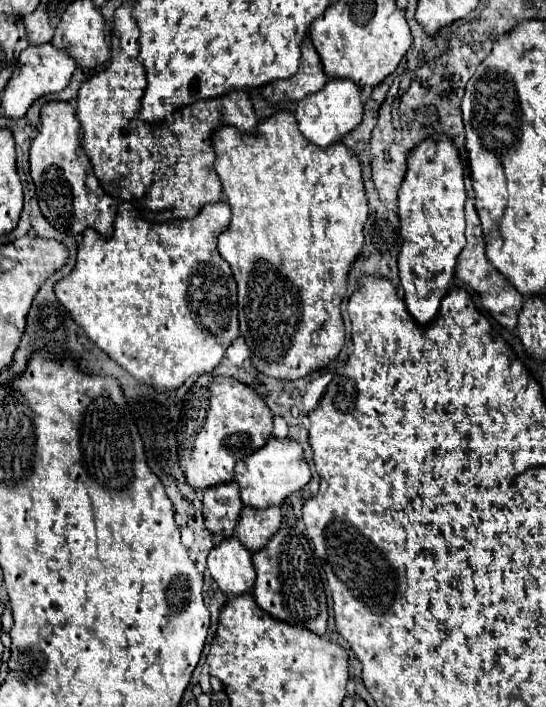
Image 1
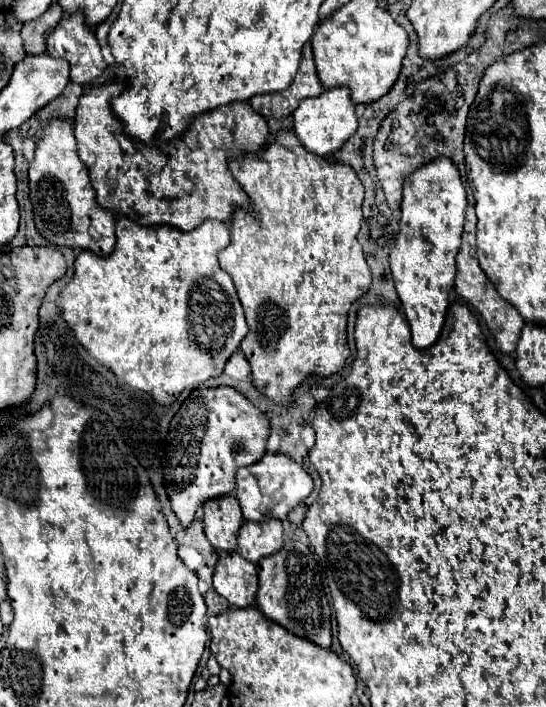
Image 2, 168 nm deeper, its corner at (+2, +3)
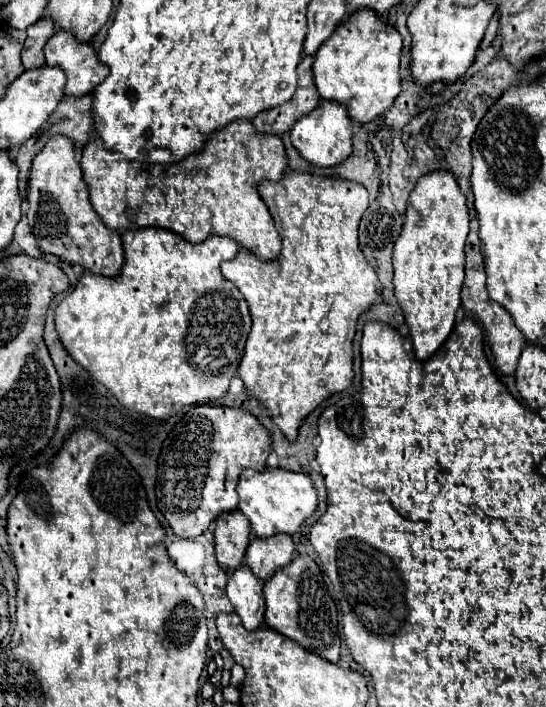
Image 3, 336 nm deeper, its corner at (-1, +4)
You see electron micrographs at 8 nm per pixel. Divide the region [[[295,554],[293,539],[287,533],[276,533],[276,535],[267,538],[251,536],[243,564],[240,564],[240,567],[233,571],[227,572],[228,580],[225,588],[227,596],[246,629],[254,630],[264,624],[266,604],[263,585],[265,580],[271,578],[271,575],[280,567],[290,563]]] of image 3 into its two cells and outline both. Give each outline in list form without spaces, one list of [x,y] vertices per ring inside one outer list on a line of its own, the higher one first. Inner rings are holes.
[[[276,533],[267,538],[251,536],[243,564],[248,565],[256,577],[265,581],[280,567],[290,563],[295,554],[293,539],[287,533]]]
[[[240,564],[240,567],[227,574],[225,590],[242,625],[248,630],[261,627],[266,607],[263,595],[265,581],[256,577],[246,564]]]

